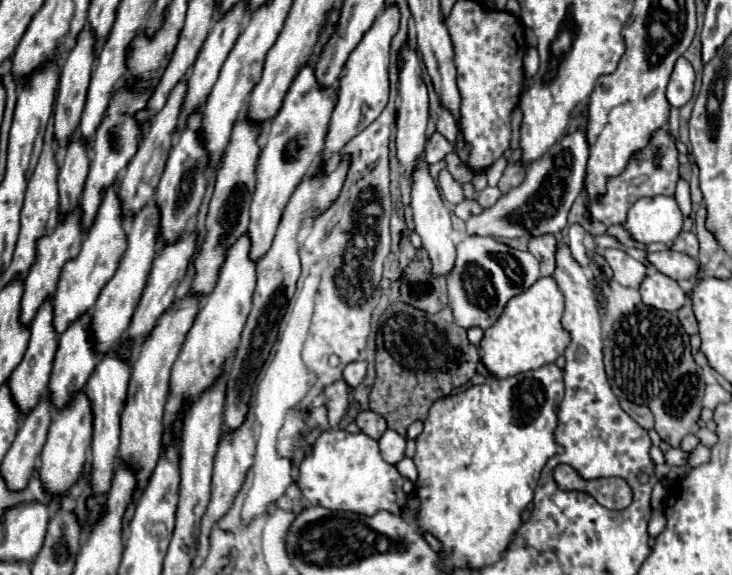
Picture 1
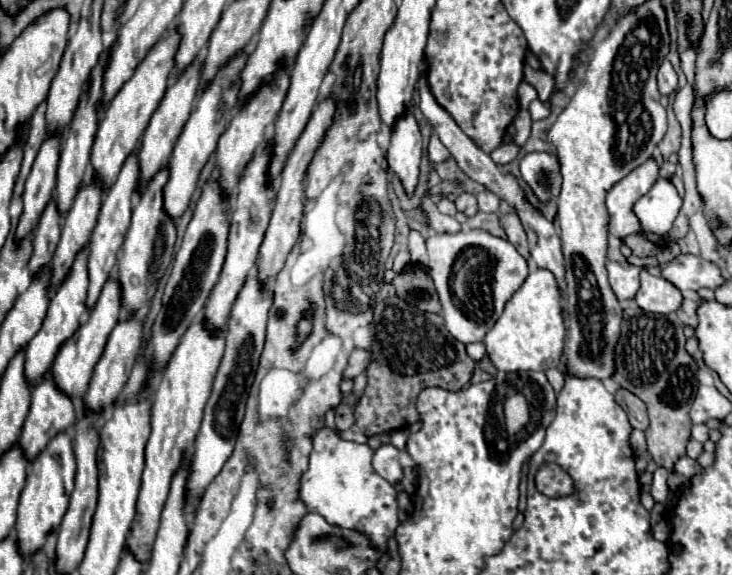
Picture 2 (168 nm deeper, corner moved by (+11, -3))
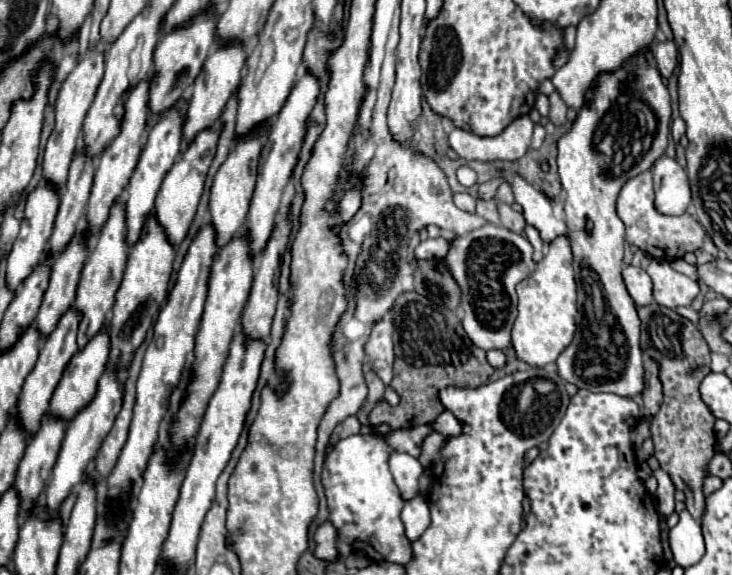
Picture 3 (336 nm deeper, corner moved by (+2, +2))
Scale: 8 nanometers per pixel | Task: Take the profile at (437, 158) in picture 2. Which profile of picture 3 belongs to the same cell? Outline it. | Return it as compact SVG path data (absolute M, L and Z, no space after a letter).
M530 116L516 118L502 134L494 138L476 136L462 128L454 128L448 136L448 144L464 160L518 160L530 148L532 128L534 122Z

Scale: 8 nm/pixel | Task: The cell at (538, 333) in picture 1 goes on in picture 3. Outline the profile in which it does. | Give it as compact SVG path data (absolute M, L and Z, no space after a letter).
M556 238L550 244L548 254L536 264L536 270L530 274L530 278L522 280L516 286L518 292L518 316L512 326L512 348L516 352L516 358L530 364L530 366L546 366L556 362L556 358L562 354L562 350L572 342L574 330L576 330L576 282L574 282L574 270L572 270L572 252L570 252L570 240L568 238Z

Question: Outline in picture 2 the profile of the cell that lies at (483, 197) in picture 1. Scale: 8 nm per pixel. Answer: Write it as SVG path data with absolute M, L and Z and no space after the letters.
M483 191L477 195L477 201L479 201L479 209L485 211L485 213L497 213L499 211L499 197L491 191Z

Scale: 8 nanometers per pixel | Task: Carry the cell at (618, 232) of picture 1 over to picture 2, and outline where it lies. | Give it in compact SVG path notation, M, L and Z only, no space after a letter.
M631 235L625 239L625 243L631 247L631 251L637 255L637 257L651 257L657 253L657 247L653 243L649 243L647 239L639 237L639 235Z

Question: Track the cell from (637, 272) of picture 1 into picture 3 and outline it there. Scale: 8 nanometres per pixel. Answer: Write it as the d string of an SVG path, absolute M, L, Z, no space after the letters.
M626 266L622 270L622 278L624 278L624 284L628 288L628 294L632 296L632 300L638 306L652 302L652 280L646 274L646 270L642 270L638 266Z

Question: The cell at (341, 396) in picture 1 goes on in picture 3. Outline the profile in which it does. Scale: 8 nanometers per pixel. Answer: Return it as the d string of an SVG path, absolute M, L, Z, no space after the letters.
M350 416L336 427L334 432L334 438L340 440L344 436L351 436L352 434L358 434L361 429L361 424L356 416Z

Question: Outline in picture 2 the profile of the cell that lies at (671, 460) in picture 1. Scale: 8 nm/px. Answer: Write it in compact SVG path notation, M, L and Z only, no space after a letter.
M681 457L681 459L677 461L677 465L675 465L675 471L691 479L691 477L703 473L703 467L701 467L697 461L693 461L691 457Z

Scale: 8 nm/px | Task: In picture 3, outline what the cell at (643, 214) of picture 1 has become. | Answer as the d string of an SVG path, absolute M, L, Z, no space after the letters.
M662 156L652 166L652 174L654 174L656 210L666 216L684 214L692 202L686 170L674 158Z

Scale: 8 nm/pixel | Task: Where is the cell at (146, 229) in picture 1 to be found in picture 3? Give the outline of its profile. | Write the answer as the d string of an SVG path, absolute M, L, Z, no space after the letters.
M108 324L102 326L102 330L86 344L86 350L80 350L72 356L72 360L68 362L56 390L54 396L50 400L50 414L58 414L58 418L66 418L70 420L78 410L82 410L96 394L96 386L98 386L98 378L104 372L104 366L108 362L108 354L110 354L110 334L108 334Z

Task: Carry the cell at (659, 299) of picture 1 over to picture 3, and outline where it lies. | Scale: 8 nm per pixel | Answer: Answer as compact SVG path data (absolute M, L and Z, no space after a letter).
M652 260L646 268L648 276L654 282L654 300L666 308L690 306L698 296L698 282L672 270L666 260Z

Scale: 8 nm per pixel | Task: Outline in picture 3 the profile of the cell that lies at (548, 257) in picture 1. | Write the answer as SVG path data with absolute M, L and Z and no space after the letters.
M498 204L498 212L500 212L500 220L502 220L502 226L516 232L516 234L524 234L524 228L526 228L526 220L520 212L514 212L508 204Z

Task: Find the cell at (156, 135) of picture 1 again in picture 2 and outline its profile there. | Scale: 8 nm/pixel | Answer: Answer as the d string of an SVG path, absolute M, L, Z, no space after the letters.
M133 153L115 185L105 193L103 201L105 201L105 207L101 205L101 211L99 211L99 219L97 219L97 225L93 229L93 235L91 235L91 241L89 241L89 251L87 251L87 269L89 269L89 291L87 291L87 309L93 309L93 305L97 303L99 295L101 295L101 289L103 285L107 283L107 279L111 277L115 265L117 265L117 253L123 245L123 239L125 239L125 233L129 229L129 223L131 223L131 199L135 197L137 193L137 187L139 187L139 165L137 165L137 153Z

